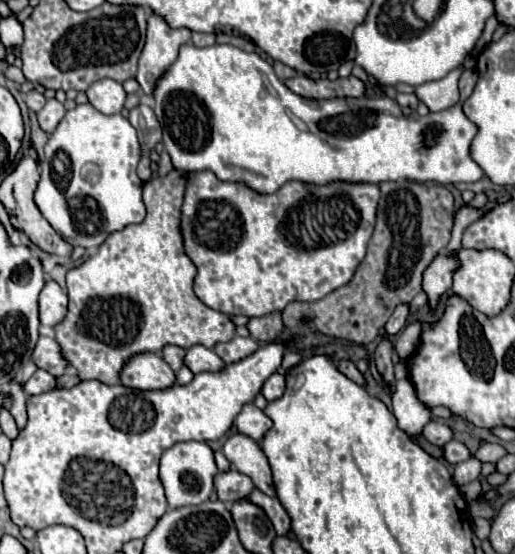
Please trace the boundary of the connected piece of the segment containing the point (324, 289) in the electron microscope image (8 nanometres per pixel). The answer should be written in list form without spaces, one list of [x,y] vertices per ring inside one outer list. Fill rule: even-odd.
[[[213,171],[191,173],[185,189],[181,231],[185,241],[185,251],[197,265],[195,275],[195,295],[211,309],[227,315],[247,315],[263,317],[273,311],[283,311],[291,301],[317,301],[331,293],[333,289],[345,285],[357,265],[363,261],[369,237],[373,235],[379,185],[371,183],[343,183],[335,181],[329,185],[307,185],[301,181],[289,181],[279,191],[271,195],[261,195],[243,183],[219,181]],[[291,215],[307,215],[307,231],[327,231],[327,241],[315,247],[291,245],[281,227]]]

